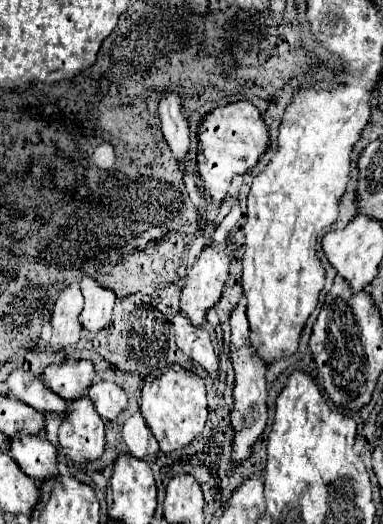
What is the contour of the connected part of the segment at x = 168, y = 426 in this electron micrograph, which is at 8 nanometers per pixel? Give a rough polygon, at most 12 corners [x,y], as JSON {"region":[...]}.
{"region":[[167,369],[145,377],[141,415],[163,453],[207,423],[203,379]]}

